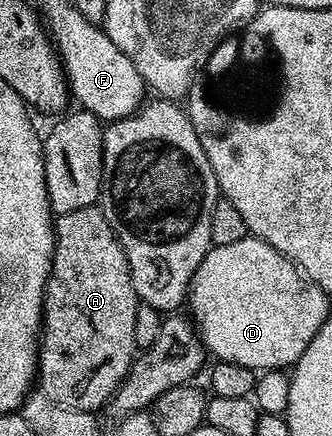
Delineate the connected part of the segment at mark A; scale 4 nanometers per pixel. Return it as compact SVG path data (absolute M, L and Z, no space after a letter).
M92 205L57 215L54 223L54 268L50 272L50 281L46 283L38 343L36 382L41 393L64 408L91 412L98 412L101 406L103 409L118 391L118 386L126 379L130 365L134 363L134 329L139 305L128 256L104 212L97 205Z

